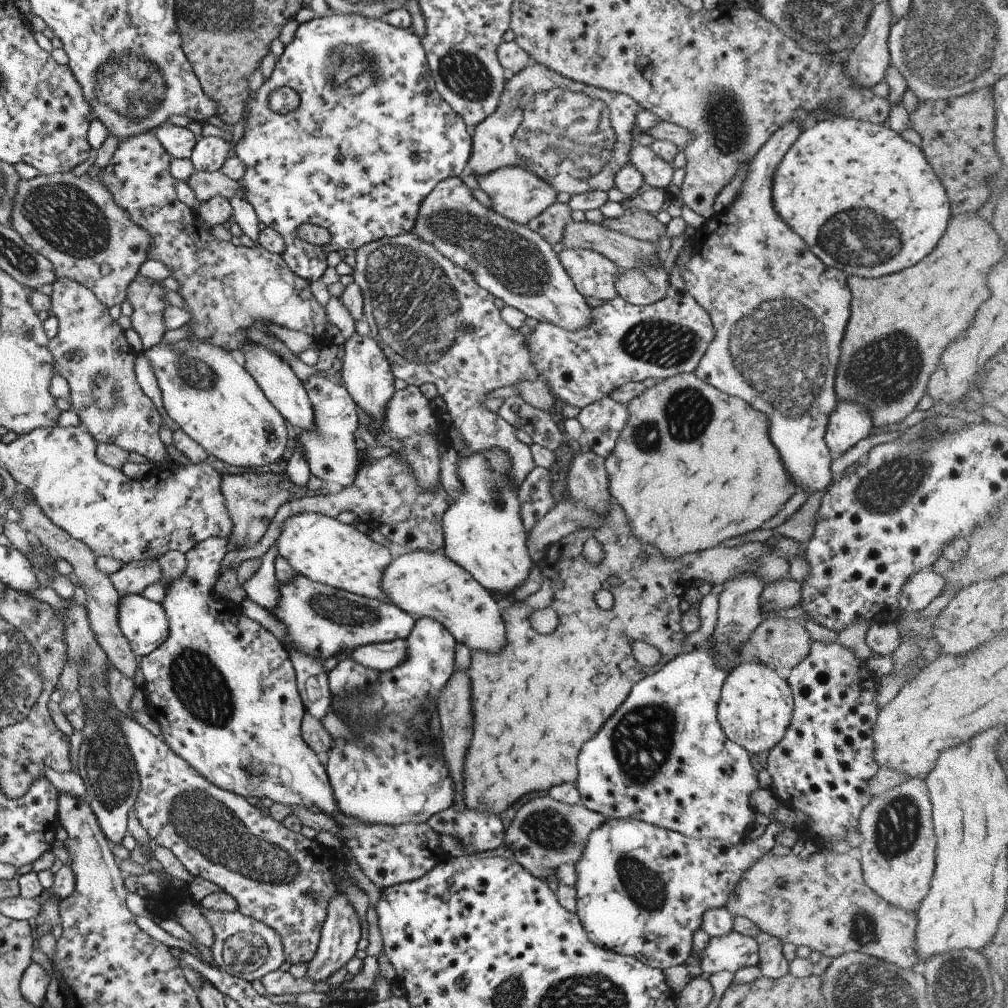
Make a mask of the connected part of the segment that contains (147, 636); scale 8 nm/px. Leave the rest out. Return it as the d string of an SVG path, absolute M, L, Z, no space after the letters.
M125 594L119 598L117 626L137 658L161 646L169 636L162 605L139 594Z

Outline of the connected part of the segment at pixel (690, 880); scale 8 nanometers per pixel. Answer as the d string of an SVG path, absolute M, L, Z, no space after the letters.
M630 818L606 819L597 830L589 832L587 844L574 864L577 876L575 913L589 942L617 954L632 956L660 971L683 965L692 953L692 934L700 929L701 912L725 907L745 870L770 852L776 844L775 834L783 829L784 824L771 820L760 837L731 846L718 840L683 836Z

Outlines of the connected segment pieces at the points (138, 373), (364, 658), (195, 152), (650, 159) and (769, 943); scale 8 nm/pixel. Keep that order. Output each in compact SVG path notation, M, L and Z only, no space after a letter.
M140 352L135 358L135 366L133 366L133 372L135 374L135 380L137 380L137 384L139 384L139 388L143 391L143 394L151 400L153 406L163 419L163 422L171 432L175 432L175 430L179 429L179 426L165 414L165 410L163 410L162 401L160 397L159 389L157 388L157 380L153 376L153 372L151 372L151 366L149 366L149 361L143 354Z
M395 639L386 643L357 646L348 656L365 668L387 672L405 660L405 640Z
M198 136L193 145L190 161L194 170L219 171L229 152L229 142L214 136Z
M634 143L628 152L628 163L637 169L645 184L664 191L669 189L675 168L661 160L650 147Z
M760 932L755 937L761 975L775 979L788 972L788 962L781 954L782 943L775 936Z

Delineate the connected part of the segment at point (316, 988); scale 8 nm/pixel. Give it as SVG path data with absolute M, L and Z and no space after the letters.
M274 970L264 974L259 982L263 985L265 993L271 996L277 994L295 994L300 992L325 993L329 995L331 986L325 982L313 982L309 978L294 979L291 974L283 970Z

